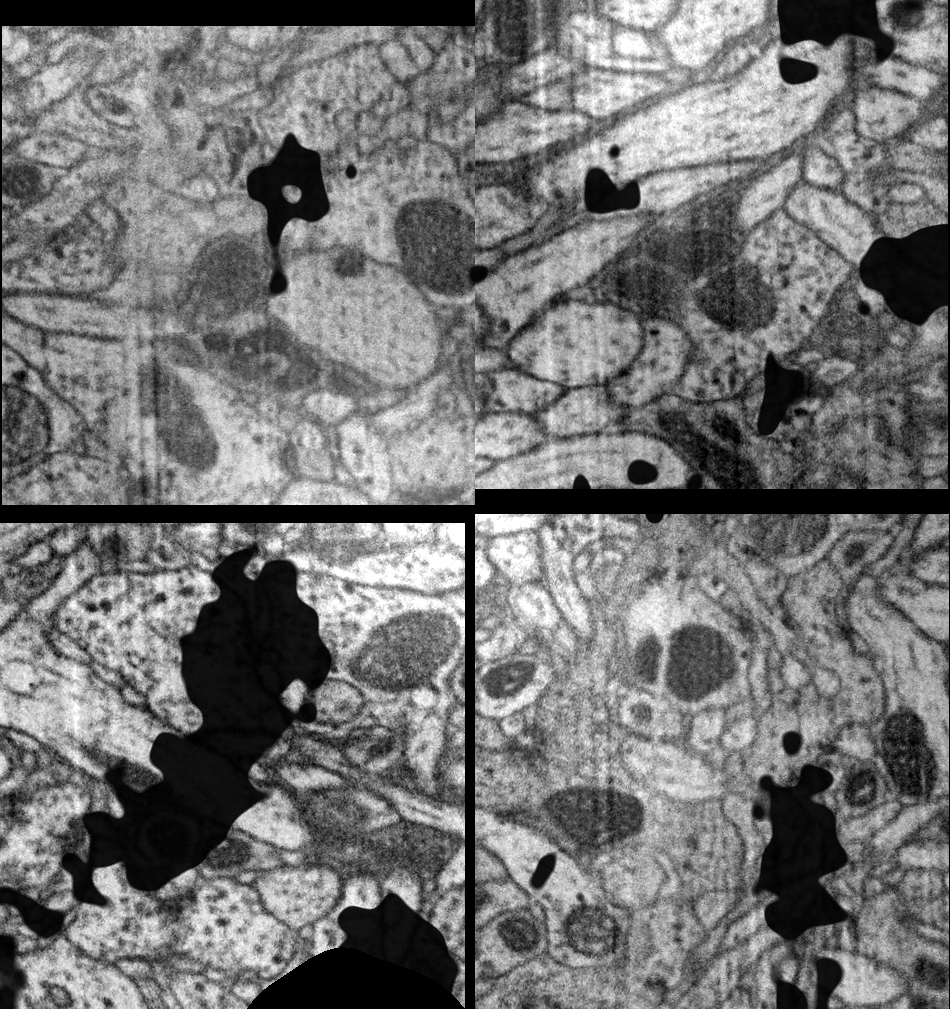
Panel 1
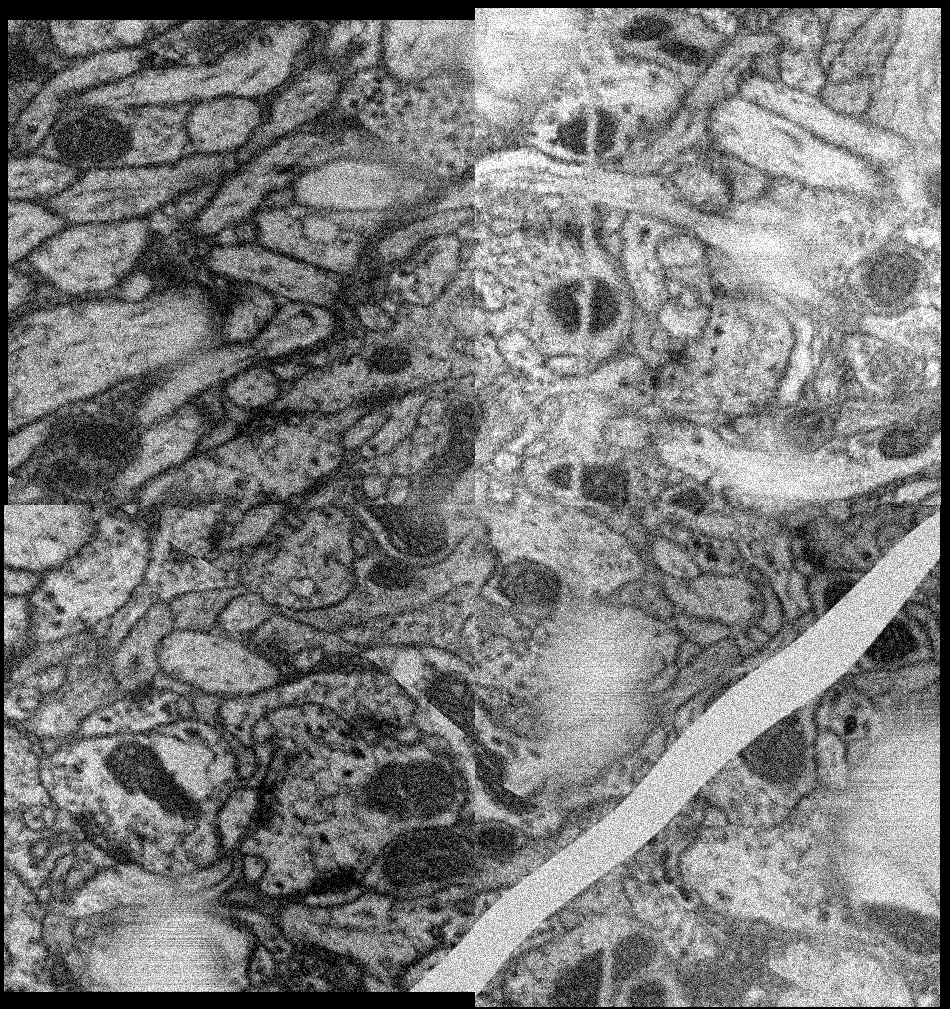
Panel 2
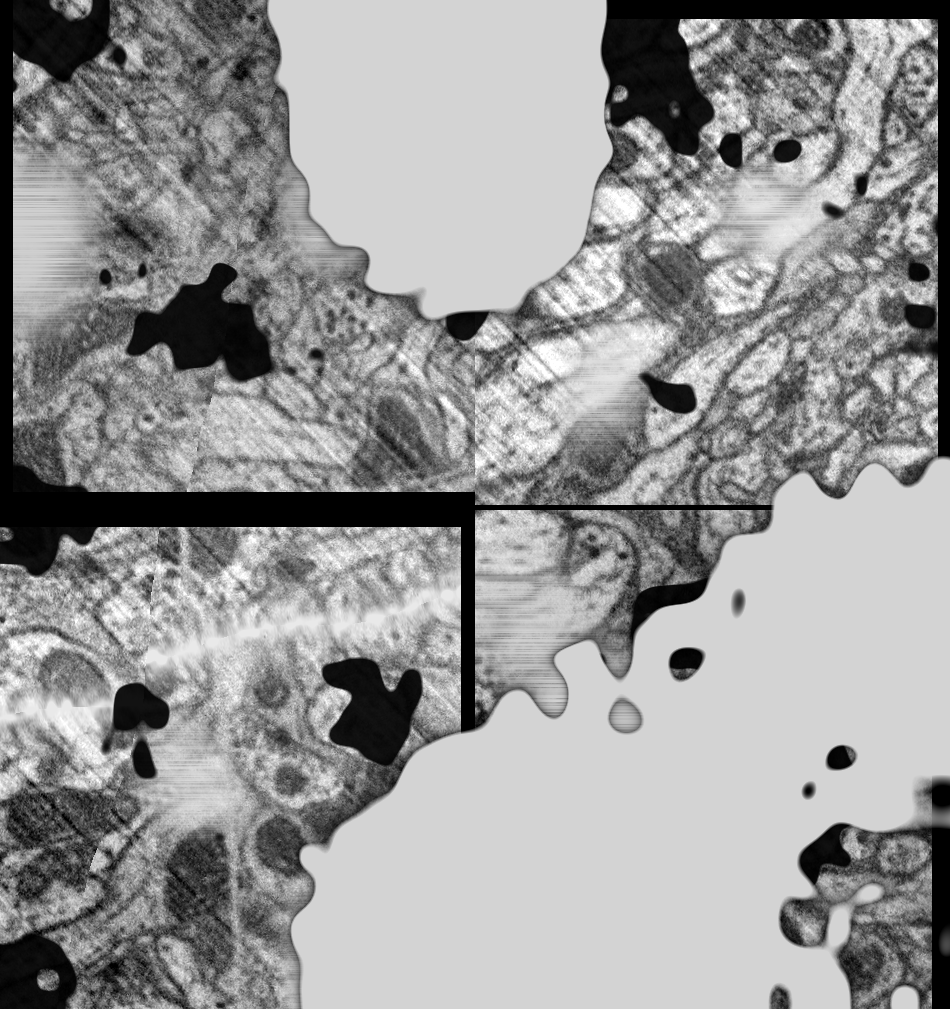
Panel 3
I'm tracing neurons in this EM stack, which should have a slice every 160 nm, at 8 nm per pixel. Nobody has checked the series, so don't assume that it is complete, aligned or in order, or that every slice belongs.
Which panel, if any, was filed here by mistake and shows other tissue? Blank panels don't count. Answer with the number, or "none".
none

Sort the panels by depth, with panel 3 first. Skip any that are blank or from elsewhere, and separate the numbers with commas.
3, 2, 1

